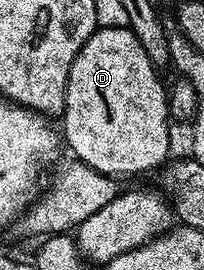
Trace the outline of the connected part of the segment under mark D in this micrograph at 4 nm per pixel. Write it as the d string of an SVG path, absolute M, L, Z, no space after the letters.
M123 27L94 30L71 64L65 89L63 142L68 149L69 146L73 149L72 157L76 161L85 162L100 174L122 176L156 171L170 157L169 102L165 99L165 86L157 70L132 30Z

